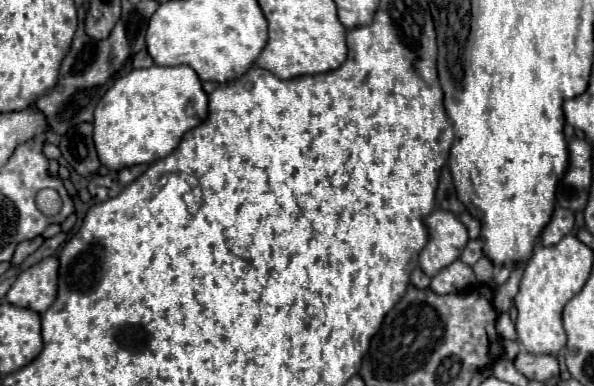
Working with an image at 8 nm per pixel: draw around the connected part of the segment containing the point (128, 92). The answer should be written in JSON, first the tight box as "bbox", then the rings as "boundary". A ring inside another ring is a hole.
{"bbox":[94,65,208,171],"boundary":[[[152,65],[148,69],[132,69],[128,75],[114,81],[114,85],[106,91],[106,95],[98,101],[94,111],[94,143],[102,165],[108,169],[120,171],[124,167],[154,163],[166,155],[170,155],[182,135],[208,119],[208,95],[202,89],[202,81],[198,73],[188,65],[178,67],[160,67]]]}

